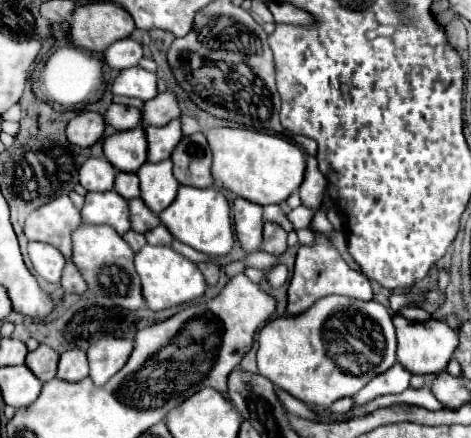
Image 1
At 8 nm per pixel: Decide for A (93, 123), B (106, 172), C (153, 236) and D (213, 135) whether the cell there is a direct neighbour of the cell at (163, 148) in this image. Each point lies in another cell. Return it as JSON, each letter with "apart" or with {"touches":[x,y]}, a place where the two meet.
{"A":"apart","B":"apart","C":"apart","D":"apart"}

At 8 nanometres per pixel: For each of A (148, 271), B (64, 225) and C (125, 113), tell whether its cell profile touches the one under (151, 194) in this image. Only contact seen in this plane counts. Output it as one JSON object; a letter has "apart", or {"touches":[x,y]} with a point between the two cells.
{"A":"apart","B":"apart","C":"apart"}

